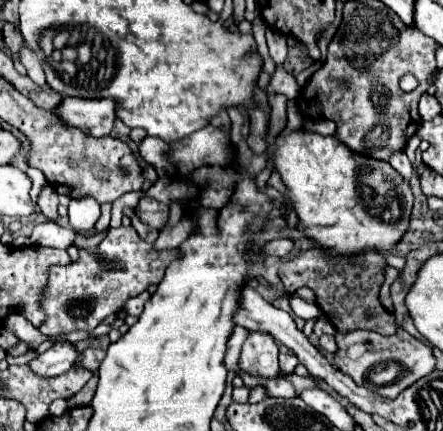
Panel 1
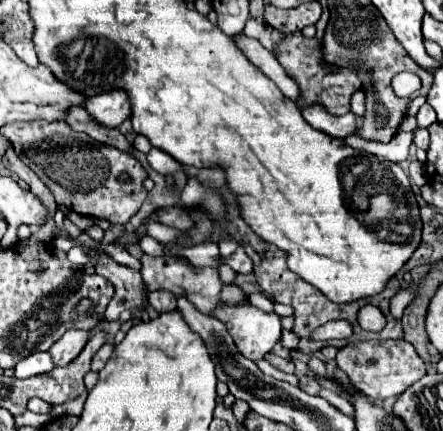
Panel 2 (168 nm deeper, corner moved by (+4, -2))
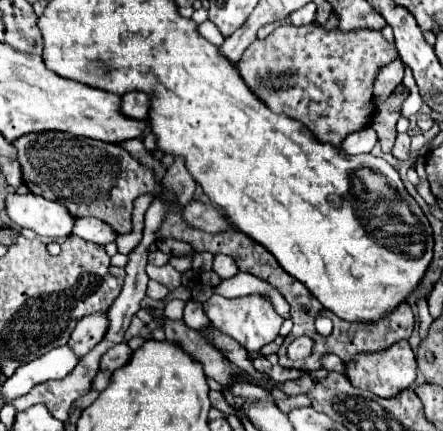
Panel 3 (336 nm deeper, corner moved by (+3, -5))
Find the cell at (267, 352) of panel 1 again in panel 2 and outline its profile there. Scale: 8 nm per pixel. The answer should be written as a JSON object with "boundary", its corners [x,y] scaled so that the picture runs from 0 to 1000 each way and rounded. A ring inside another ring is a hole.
{"boundary":[[[567,703],[499,712],[485,722],[485,735],[508,749],[540,819],[562,838],[589,838],[634,787],[630,735],[594,726]]]}

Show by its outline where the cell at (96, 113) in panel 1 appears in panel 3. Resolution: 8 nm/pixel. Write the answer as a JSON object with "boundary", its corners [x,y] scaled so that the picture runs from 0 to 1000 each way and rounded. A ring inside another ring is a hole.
{"boundary":[[[293,213],[275,223],[275,260],[307,278],[330,278],[339,255],[339,223],[330,213]]]}

